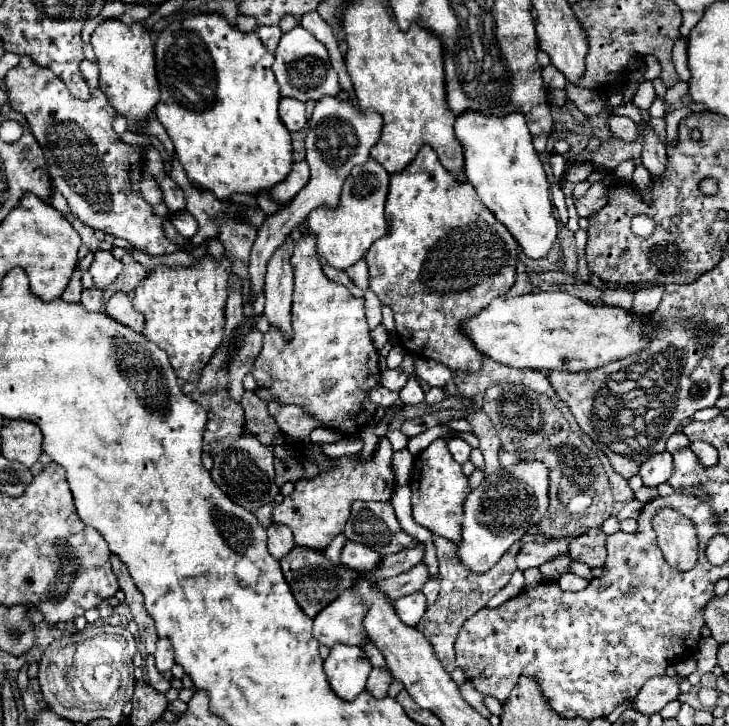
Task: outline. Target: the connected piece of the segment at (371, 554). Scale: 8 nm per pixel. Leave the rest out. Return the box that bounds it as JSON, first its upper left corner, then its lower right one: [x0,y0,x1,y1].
[341,542,379,572]

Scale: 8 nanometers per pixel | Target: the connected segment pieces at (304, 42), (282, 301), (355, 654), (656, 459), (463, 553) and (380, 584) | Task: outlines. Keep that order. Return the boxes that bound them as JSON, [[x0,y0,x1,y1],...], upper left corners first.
[[273,26,341,102],[265,238,293,338],[325,644,371,702],[639,450,673,486],[457,460,549,574],[375,564,429,600]]

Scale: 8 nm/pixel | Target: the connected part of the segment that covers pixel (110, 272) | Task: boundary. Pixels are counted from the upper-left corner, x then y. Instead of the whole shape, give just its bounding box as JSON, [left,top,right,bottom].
[89,252,123,290]

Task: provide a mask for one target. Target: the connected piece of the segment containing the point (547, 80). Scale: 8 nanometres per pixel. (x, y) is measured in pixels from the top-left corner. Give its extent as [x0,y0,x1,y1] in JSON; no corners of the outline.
[542,65,566,90]

